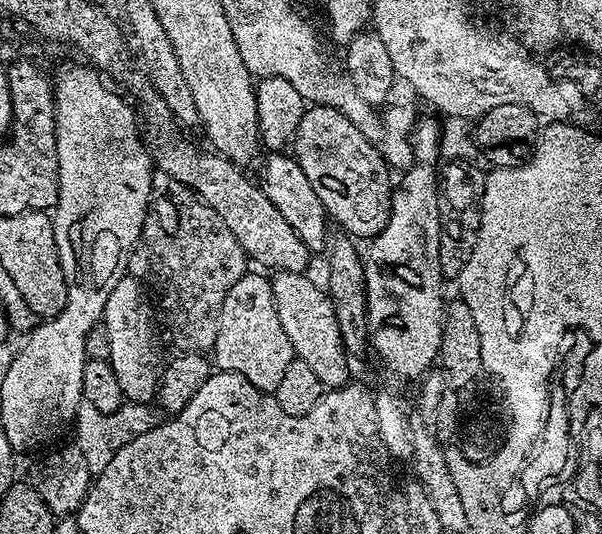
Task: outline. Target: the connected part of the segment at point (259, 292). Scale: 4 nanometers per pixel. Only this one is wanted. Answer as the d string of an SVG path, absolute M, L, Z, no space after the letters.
M255 273L243 275L238 285L234 285L226 315L218 344L219 366L246 377L246 381L253 383L260 391L274 393L282 385L282 379L286 377L293 359L297 358L297 353L292 336L284 328L280 306L276 304L272 292L272 279Z

